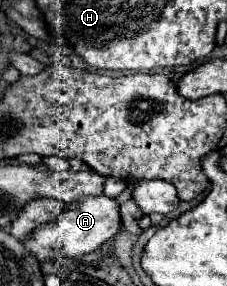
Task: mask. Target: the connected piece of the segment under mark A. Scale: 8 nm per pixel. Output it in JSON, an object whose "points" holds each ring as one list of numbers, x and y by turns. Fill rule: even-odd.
{"points":[[106,195,102,197,82,197,66,205,66,209,56,217,56,221,40,225,32,237,26,243,26,249,38,259,38,261,60,261,64,257,80,257,84,253,92,253,100,249,108,239,112,239,122,227,120,217,120,205,116,199,110,199]]}

